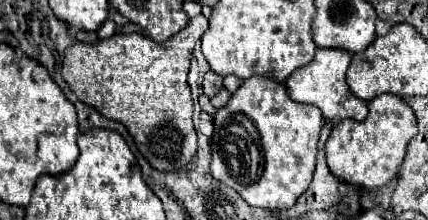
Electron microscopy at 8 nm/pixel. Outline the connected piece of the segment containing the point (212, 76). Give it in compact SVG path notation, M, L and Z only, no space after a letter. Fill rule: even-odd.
M207 71L203 77L203 93L207 97L213 97L221 87L223 87L223 77L217 75L215 71Z

